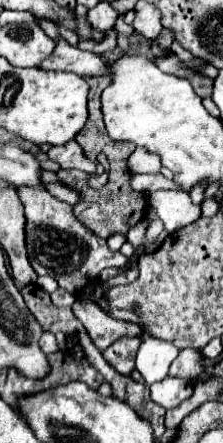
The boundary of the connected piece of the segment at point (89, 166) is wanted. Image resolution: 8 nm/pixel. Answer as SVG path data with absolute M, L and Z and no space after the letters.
M69 141L65 145L57 145L49 149L49 159L57 161L63 169L81 169L89 175L95 173L95 163L89 161L77 141Z

